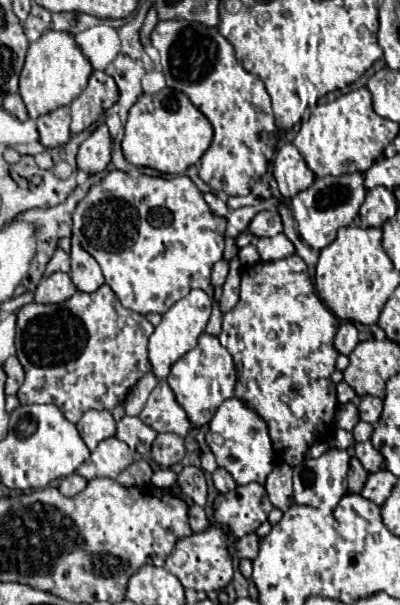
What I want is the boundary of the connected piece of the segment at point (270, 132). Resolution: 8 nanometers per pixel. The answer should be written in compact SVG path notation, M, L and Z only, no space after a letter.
M158 22L152 32L152 44L160 52L166 84L184 92L214 128L214 140L200 162L200 178L214 192L226 192L228 196L250 194L252 186L266 174L280 138L262 80L238 64L234 46L216 28L206 28L204 24Z

